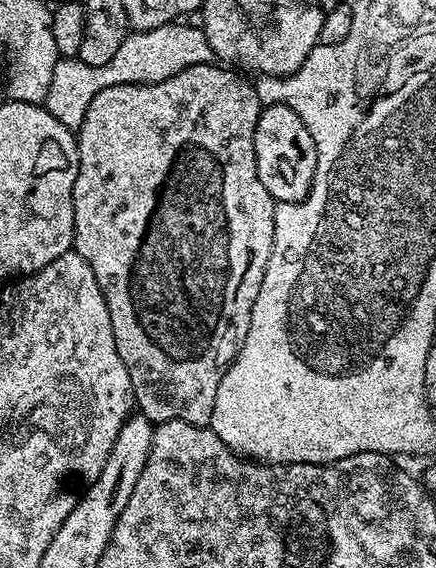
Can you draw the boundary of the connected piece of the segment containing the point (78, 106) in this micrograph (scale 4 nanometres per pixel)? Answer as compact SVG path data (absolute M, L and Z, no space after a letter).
M173 21L150 31L132 31L123 40L114 57L102 66L90 66L77 57L58 59L51 82L48 86L44 107L63 126L75 132L80 128L96 94L115 85L154 84L165 81L193 65L210 63L214 59L210 43L207 42L203 28L192 27L186 22Z

